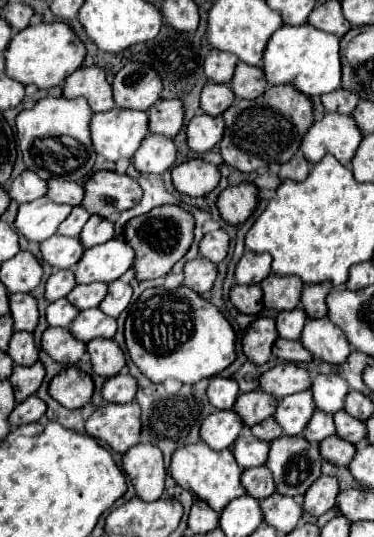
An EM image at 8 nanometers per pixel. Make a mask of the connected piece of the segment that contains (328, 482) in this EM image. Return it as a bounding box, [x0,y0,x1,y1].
[303,477,339,515]

